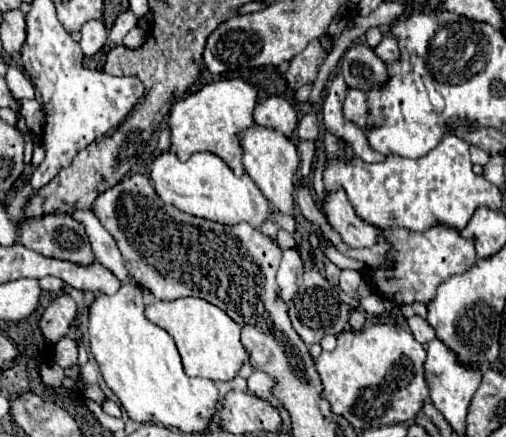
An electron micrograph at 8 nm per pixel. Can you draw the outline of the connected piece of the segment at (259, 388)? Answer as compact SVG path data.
M253 371L253 375L247 379L247 385L249 385L249 391L255 393L257 397L263 397L267 401L271 401L275 407L281 407L279 401L271 395L271 387L273 387L273 379L263 373L263 371Z

